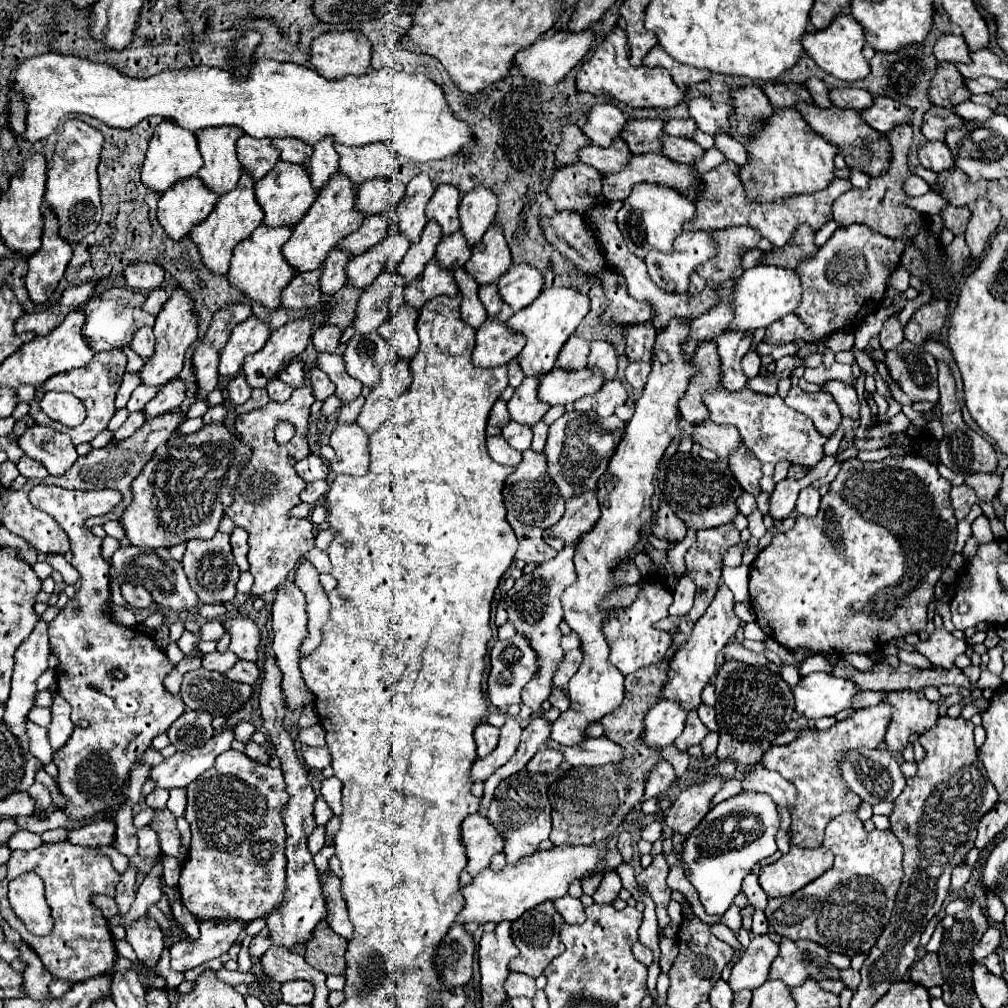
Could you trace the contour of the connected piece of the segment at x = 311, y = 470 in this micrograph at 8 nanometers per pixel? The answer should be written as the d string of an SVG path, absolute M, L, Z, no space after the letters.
M308 455L306 459L298 461L294 467L296 467L296 473L298 473L306 483L318 481L318 479L326 479L328 473L330 473L328 465L326 465L324 459L318 457L318 455Z

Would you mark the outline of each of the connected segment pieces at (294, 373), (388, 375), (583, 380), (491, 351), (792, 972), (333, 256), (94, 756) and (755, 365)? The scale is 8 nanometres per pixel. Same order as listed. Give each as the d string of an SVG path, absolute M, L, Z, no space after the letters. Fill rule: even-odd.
M300 359L292 361L284 371L280 371L278 379L280 379L280 381L284 381L284 383L288 383L288 385L292 385L292 387L300 387L300 385L302 385L302 381L304 381L304 373L302 373Z
M396 359L394 365L386 365L380 371L380 381L370 389L370 395L366 397L366 403L358 415L358 423L362 429L370 435L374 433L380 423L384 423L390 415L390 405L396 397L400 397L412 381L410 375L410 361Z
M554 367L552 373L546 373L540 379L538 399L550 405L566 405L584 395L596 393L602 385L604 385L604 379L596 377L596 373L588 373L588 367L576 373L568 373Z
M484 321L476 331L476 347L472 361L478 367L498 367L510 363L524 347L524 335L500 325L500 321Z
M780 941L780 955L770 967L770 979L782 979L790 987L802 985L828 965L830 951L814 941Z
M334 249L326 261L324 261L324 271L322 271L322 277L320 277L320 287L322 287L322 293L326 295L334 295L338 289L342 289L348 281L348 275L346 275L346 265L348 265L350 257L348 253L344 253L344 249Z
M36 485L36 487L32 487L32 491L30 491L30 501L32 501L34 507L38 507L38 509L46 511L50 517L54 517L54 519L58 521L58 525L68 533L70 543L72 543L72 553L74 553L72 565L74 565L74 567L78 569L78 573L80 573L80 589L78 589L76 597L70 599L70 601L64 605L64 609L50 621L50 631L48 631L48 635L50 635L50 651L52 651L52 655L56 655L58 661L60 661L58 667L56 667L56 689L58 689L58 693L72 705L72 723L74 723L74 733L72 733L72 737L68 739L68 743L64 745L64 749L60 749L60 751L54 753L54 759L52 759L52 761L54 761L56 767L58 767L58 779L56 779L56 781L58 781L58 787L60 787L60 791L68 797L66 813L68 813L70 817L74 817L74 819L84 819L84 817L88 817L88 815L94 815L94 813L100 813L100 811L106 811L106 809L112 809L112 807L118 807L120 803L124 803L124 797L122 797L122 795L124 795L124 793L122 793L124 787L122 787L122 783L126 781L126 777L128 777L128 773L130 773L130 767L132 767L134 761L150 747L150 743L152 743L152 739L154 739L156 735L166 733L166 729L184 713L186 705L184 705L184 701L182 701L180 695L172 695L172 693L164 687L164 679L172 673L174 665L166 661L164 651L162 651L160 647L156 647L154 639L148 637L148 635L144 635L140 629L132 629L132 627L126 627L126 625L118 623L118 621L106 611L106 605L108 605L108 601L112 599L112 597L110 597L110 563L108 563L108 561L104 559L104 555L102 555L102 539L96 537L90 529L84 529L84 521L86 521L88 517L100 516L111 512L112 509L122 501L122 493L116 493L116 489L114 489L114 491L112 491L112 489L102 489L102 491L66 491L66 489L62 489L62 487ZM116 669L124 671L126 677L118 681L118 679L114 677L114 671L116 671Z
M756 351L746 353L744 359L742 359L742 369L748 377L756 377L758 371L760 371L760 355Z

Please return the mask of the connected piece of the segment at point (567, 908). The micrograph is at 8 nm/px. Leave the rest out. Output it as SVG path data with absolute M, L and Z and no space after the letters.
M564 895L558 901L554 901L554 905L556 905L556 909L560 911L560 915L564 917L564 921L568 925L582 925L586 921L584 905L580 903L580 899L574 899L570 895Z

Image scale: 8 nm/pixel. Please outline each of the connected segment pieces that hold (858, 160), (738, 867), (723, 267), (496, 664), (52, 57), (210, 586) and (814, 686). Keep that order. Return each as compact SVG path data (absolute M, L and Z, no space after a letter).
M814 103L796 105L796 109L802 113L806 123L818 135L822 135L826 141L830 141L838 149L838 153L846 159L846 165L850 169L860 169L860 171L868 173L870 177L880 177L880 175L884 175L884 171L888 171L890 159L892 159L888 137L884 133L878 133L876 129L868 127L868 123L862 121L862 115L858 111L838 109L838 107L822 109L822 107L814 105Z
M738 793L710 809L700 825L686 837L682 851L690 871L688 879L696 887L706 913L722 915L732 905L742 879L752 871L752 867L778 851L778 831L778 805L766 793Z
M728 227L714 231L714 239L718 241L720 253L708 263L700 265L698 275L702 275L708 283L722 285L728 279L734 279L734 271L742 267L744 253L754 249L762 237L756 233L756 229Z
M516 633L508 641L496 641L490 651L490 663L492 663L492 669L488 677L488 699L498 709L504 709L512 703L520 703L520 691L528 681L532 681L532 677L536 675L536 669L540 669L536 661L536 651L532 649L530 641L520 633Z
M44 53L38 57L24 59L16 65L10 83L14 93L24 95L26 105L26 129L20 139L38 141L46 139L58 127L58 121L68 113L82 113L100 119L108 127L130 129L150 115L160 115L164 119L174 119L180 127L188 131L198 131L206 127L238 125L244 133L252 137L298 137L314 145L326 135L332 135L344 145L368 145L374 141L388 143L396 153L406 159L426 163L442 161L446 157L458 155L464 147L476 145L472 129L466 121L454 117L454 111L446 103L444 91L426 75L408 75L394 69L372 69L360 77L342 77L340 81L328 81L320 77L310 67L296 63L278 63L272 59L258 59L252 73L244 81L236 81L232 73L216 67L194 67L180 71L162 71L148 79L132 79L118 73L114 67L104 63L92 63L72 55Z
M218 531L212 539L186 541L186 553L182 559L184 573L202 603L226 603L236 595L236 581L240 569L230 551L230 535Z
M810 673L792 687L796 699L796 711L810 717L834 717L840 711L852 709L854 697L860 693L848 679L840 679L826 673Z

